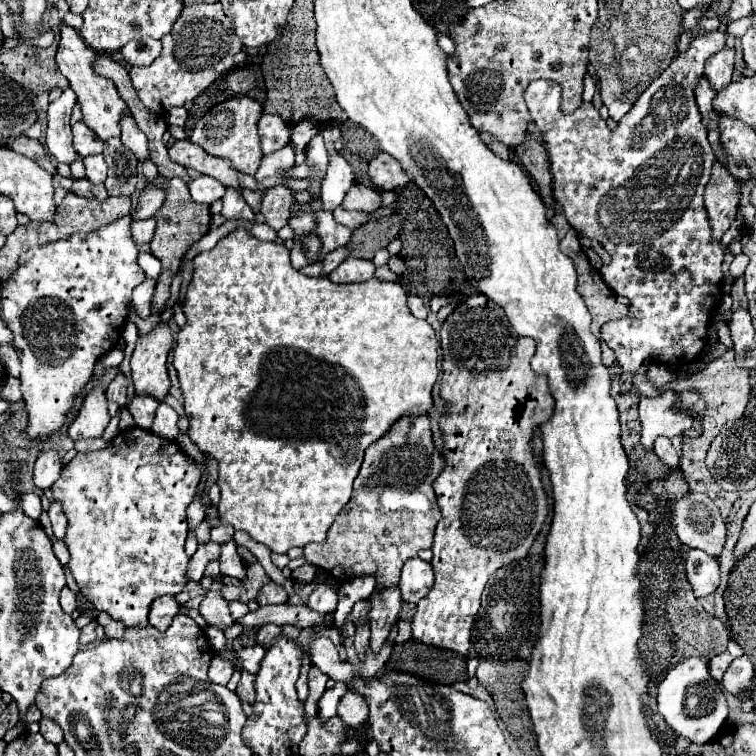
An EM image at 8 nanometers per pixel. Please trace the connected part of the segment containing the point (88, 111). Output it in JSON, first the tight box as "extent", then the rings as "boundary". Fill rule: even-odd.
{"extent":[56,25,124,141],"boundary":[[[68,25],[60,27],[60,47],[58,47],[58,53],[56,53],[58,69],[70,81],[70,87],[74,89],[74,93],[78,97],[78,103],[82,105],[82,115],[84,115],[82,121],[102,141],[106,141],[106,139],[112,139],[112,137],[120,137],[118,121],[120,121],[120,115],[122,115],[122,109],[124,109],[124,101],[116,93],[116,87],[112,85],[112,81],[94,73],[92,65],[94,65],[96,57],[98,55],[94,53],[94,49],[88,49],[88,45],[84,45],[84,41],[78,35],[76,29],[72,29]]]}

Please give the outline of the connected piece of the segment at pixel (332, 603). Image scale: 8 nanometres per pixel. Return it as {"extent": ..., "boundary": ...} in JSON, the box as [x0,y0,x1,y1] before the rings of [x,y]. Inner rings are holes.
{"extent":[306,583,338,615],"boundary":[[[338,583],[334,587],[330,587],[330,585],[318,585],[312,591],[312,595],[310,595],[310,599],[308,599],[306,605],[312,611],[324,615],[324,613],[334,611],[336,609],[336,603],[338,603]]]}

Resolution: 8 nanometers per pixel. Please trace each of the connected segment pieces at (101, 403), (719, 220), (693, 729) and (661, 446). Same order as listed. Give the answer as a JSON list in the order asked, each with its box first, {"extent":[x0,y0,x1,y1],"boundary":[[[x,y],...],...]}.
[{"extent":[68,387,110,441],"boundary":[[[94,387],[88,395],[84,395],[84,403],[80,411],[76,413],[74,421],[68,425],[68,435],[74,441],[100,437],[108,421],[110,421],[110,415],[108,415],[108,403],[106,403],[104,389]]]},{"extent":[704,161,740,239],"boundary":[[[718,161],[712,167],[712,177],[704,191],[704,205],[710,219],[712,237],[720,239],[736,217],[740,195],[736,191],[736,179]]]},{"extent":[658,657,728,745],"boundary":[[[688,657],[676,663],[658,685],[658,711],[666,723],[684,739],[704,745],[714,739],[728,717],[726,697],[720,693],[716,681],[712,681],[708,665],[700,657]]]},{"extent":[654,437,678,467],"boundary":[[[658,437],[656,445],[654,445],[654,453],[660,457],[660,461],[668,467],[678,467],[678,455],[676,449],[672,445],[672,441],[668,437]]]}]

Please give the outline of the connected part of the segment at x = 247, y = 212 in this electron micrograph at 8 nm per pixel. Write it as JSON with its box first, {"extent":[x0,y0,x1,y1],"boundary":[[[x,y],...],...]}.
{"extent":[222,187,254,221],"boundary":[[[228,187],[226,195],[222,197],[222,203],[224,203],[222,215],[226,219],[248,219],[248,221],[254,219],[254,211],[250,209],[250,205],[242,199],[242,195],[236,189]]]}

